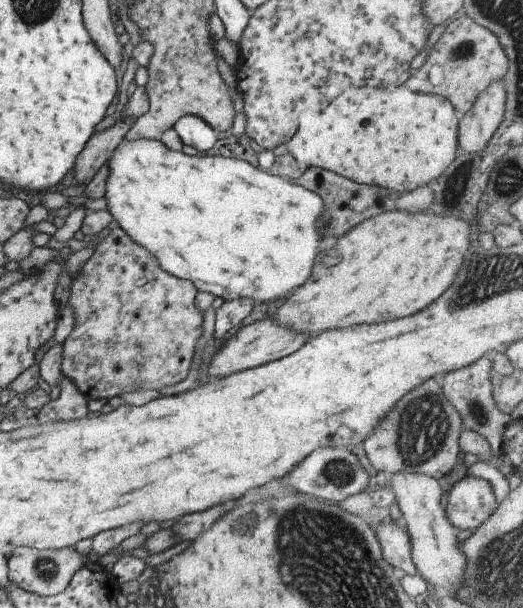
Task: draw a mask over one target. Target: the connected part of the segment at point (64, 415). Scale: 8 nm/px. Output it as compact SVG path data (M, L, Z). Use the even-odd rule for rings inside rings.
M63 376L59 385L59 395L39 409L35 416L38 423L78 420L90 414L86 409L87 399L77 391L72 381Z

